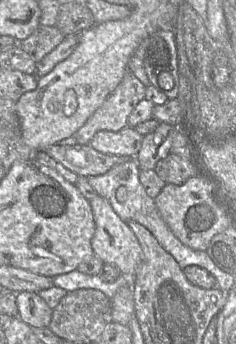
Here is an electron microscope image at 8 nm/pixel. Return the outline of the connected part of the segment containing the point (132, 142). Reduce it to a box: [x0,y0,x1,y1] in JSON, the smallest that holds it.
[89,125,143,158]

